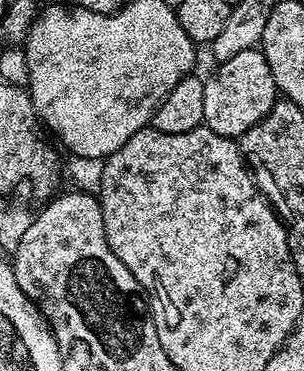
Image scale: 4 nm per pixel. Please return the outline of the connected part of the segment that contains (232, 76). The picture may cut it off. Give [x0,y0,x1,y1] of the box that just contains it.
[203,49,275,137]

